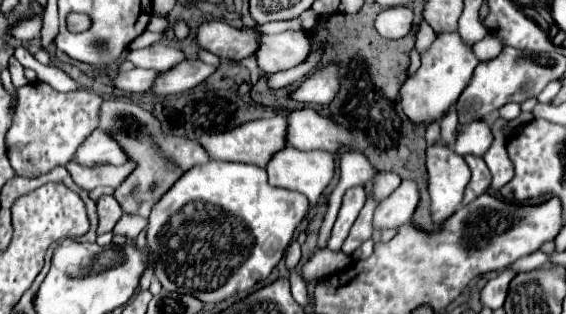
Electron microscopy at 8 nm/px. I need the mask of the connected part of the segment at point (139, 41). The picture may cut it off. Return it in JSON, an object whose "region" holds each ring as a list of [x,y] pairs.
{"region":[[[143,32],[128,46],[128,48],[131,50],[145,48],[160,41],[162,37],[163,33]]]}

